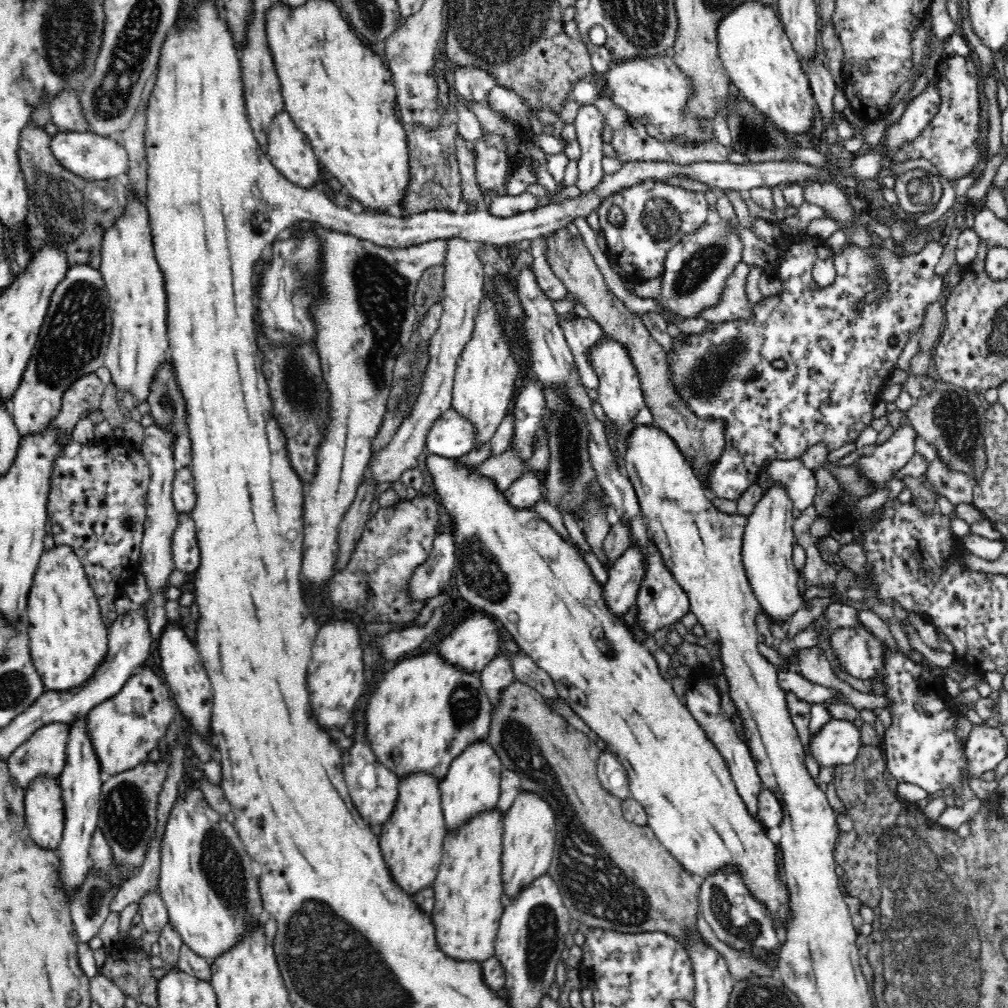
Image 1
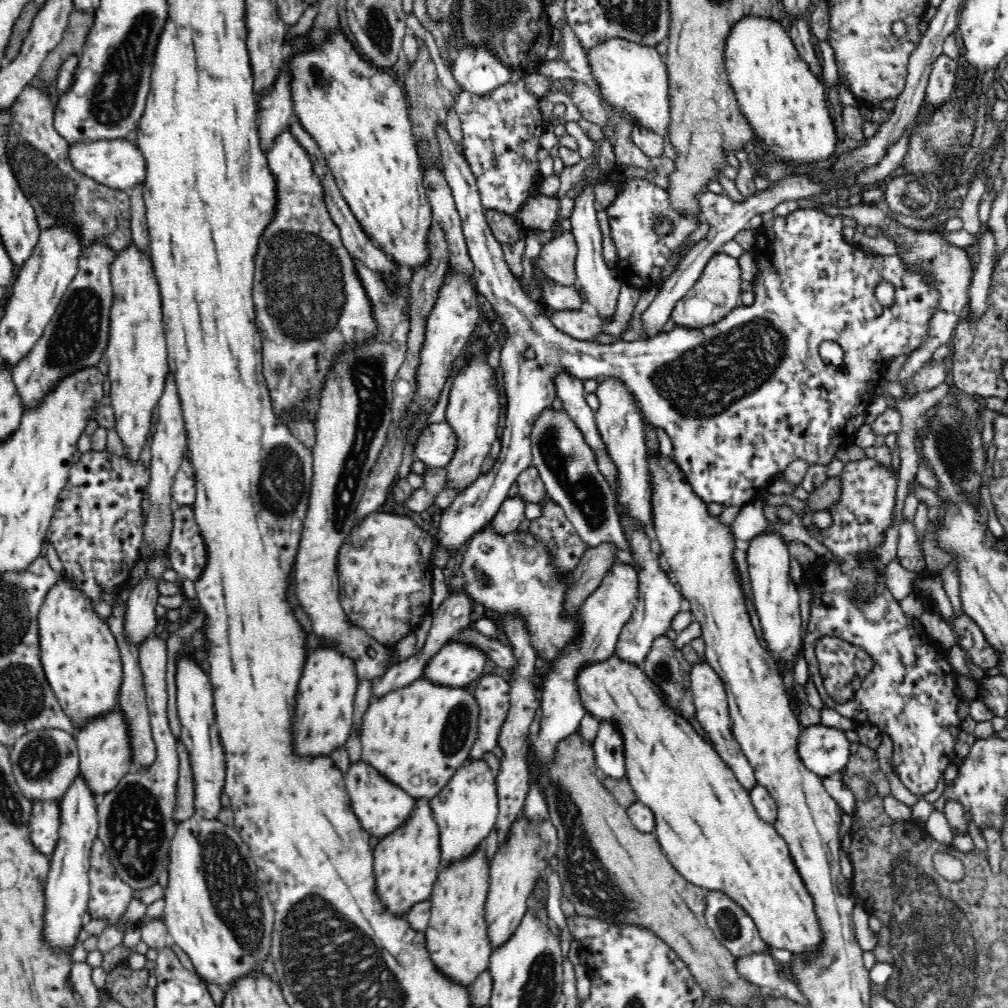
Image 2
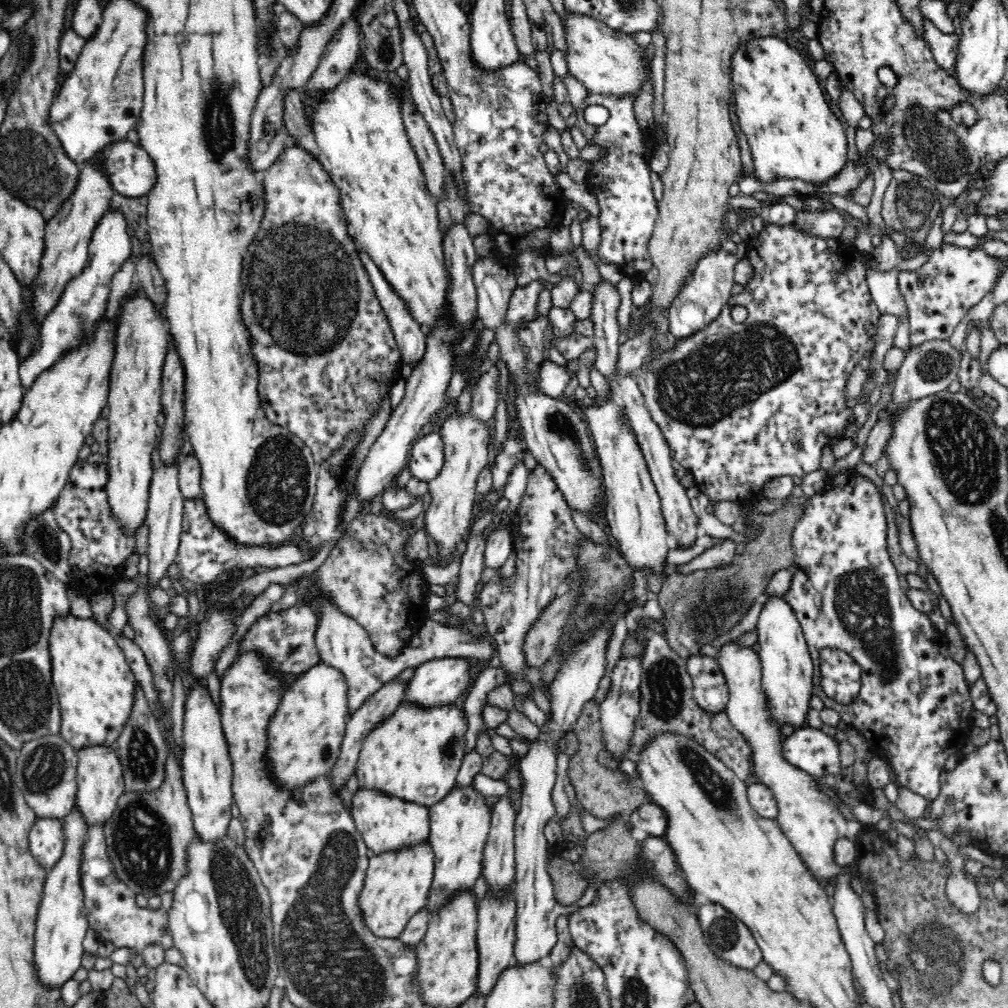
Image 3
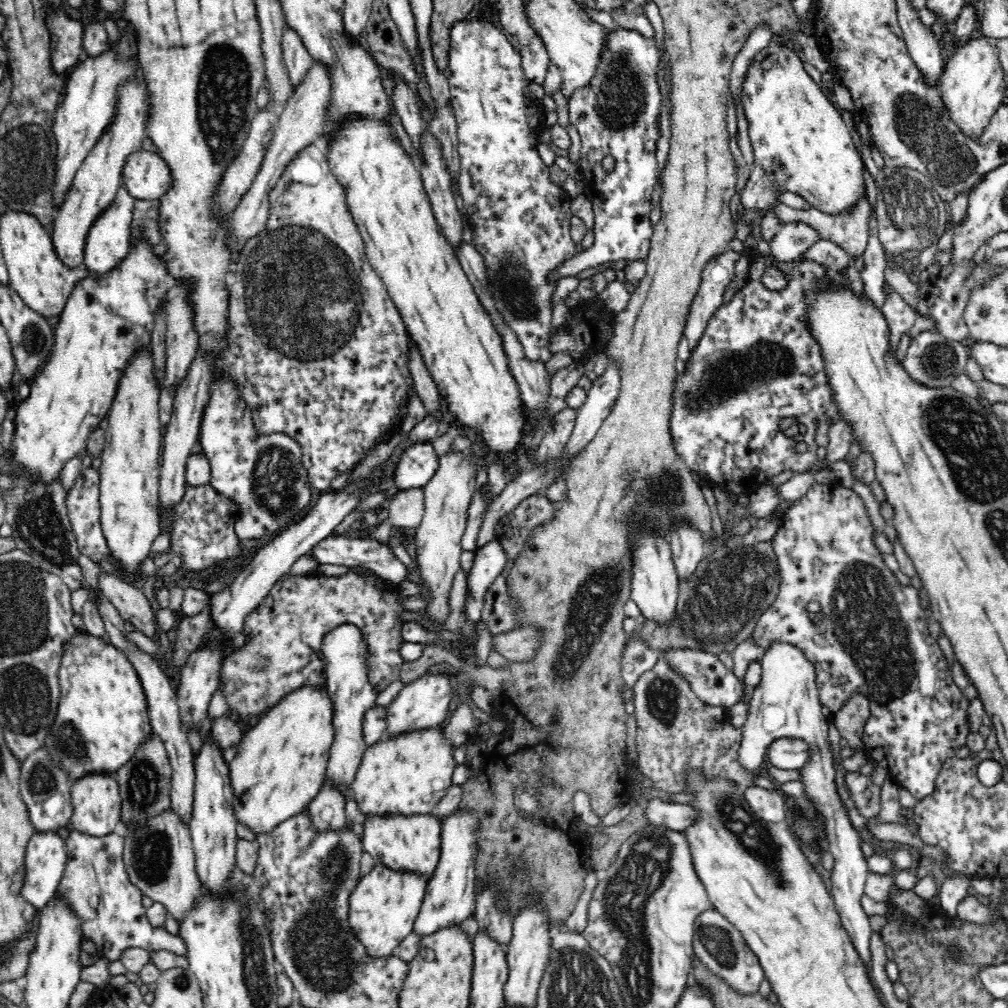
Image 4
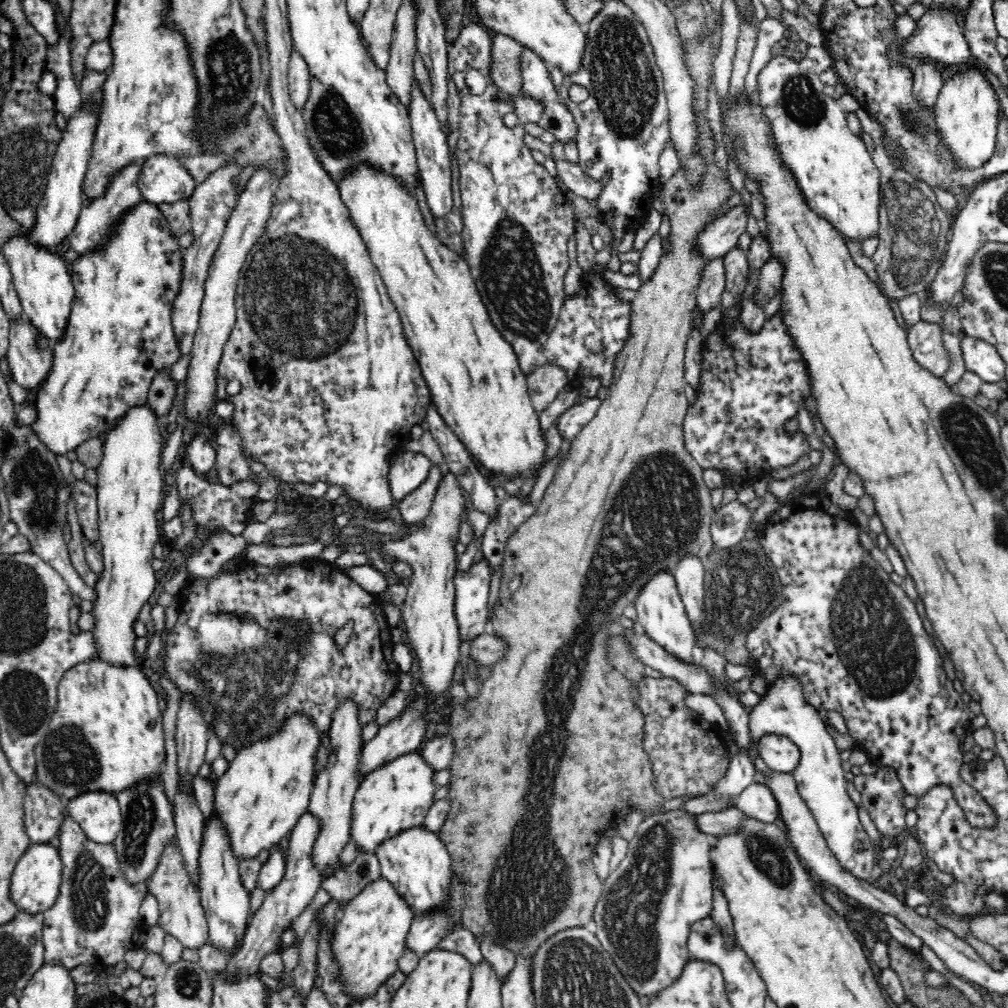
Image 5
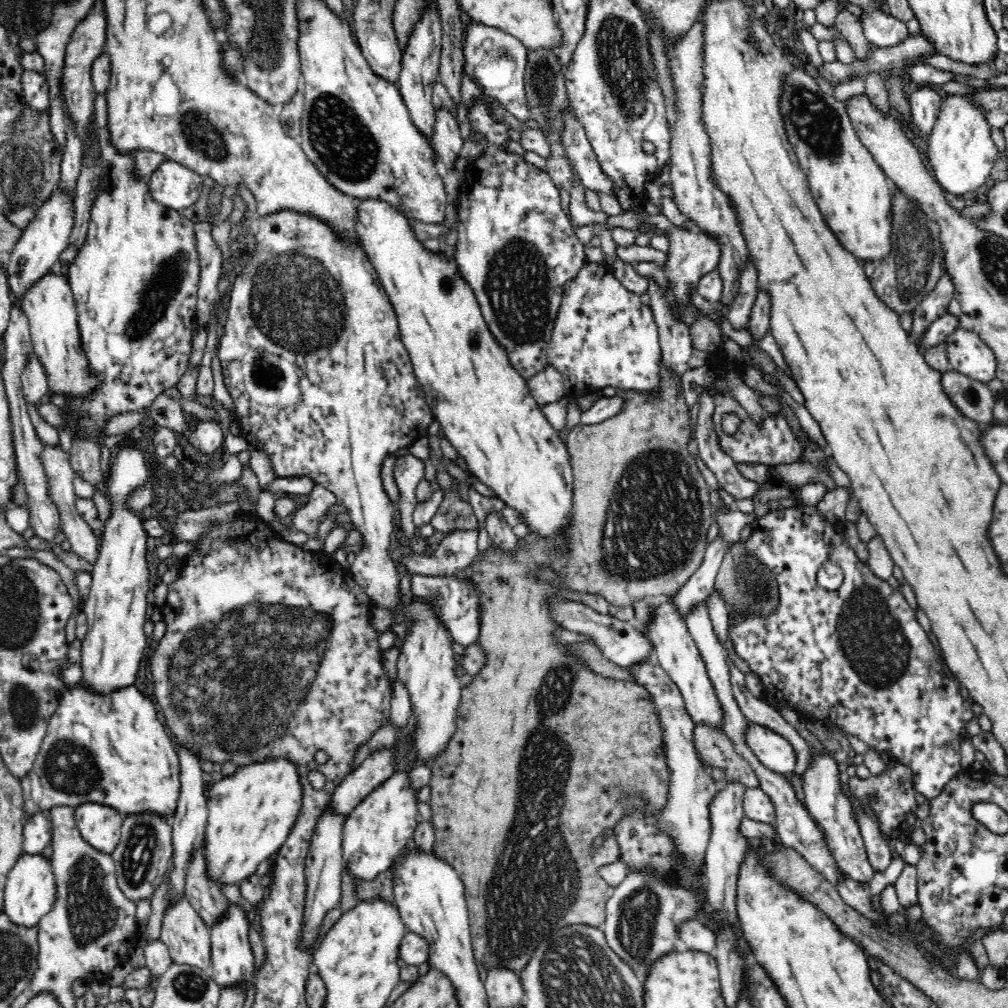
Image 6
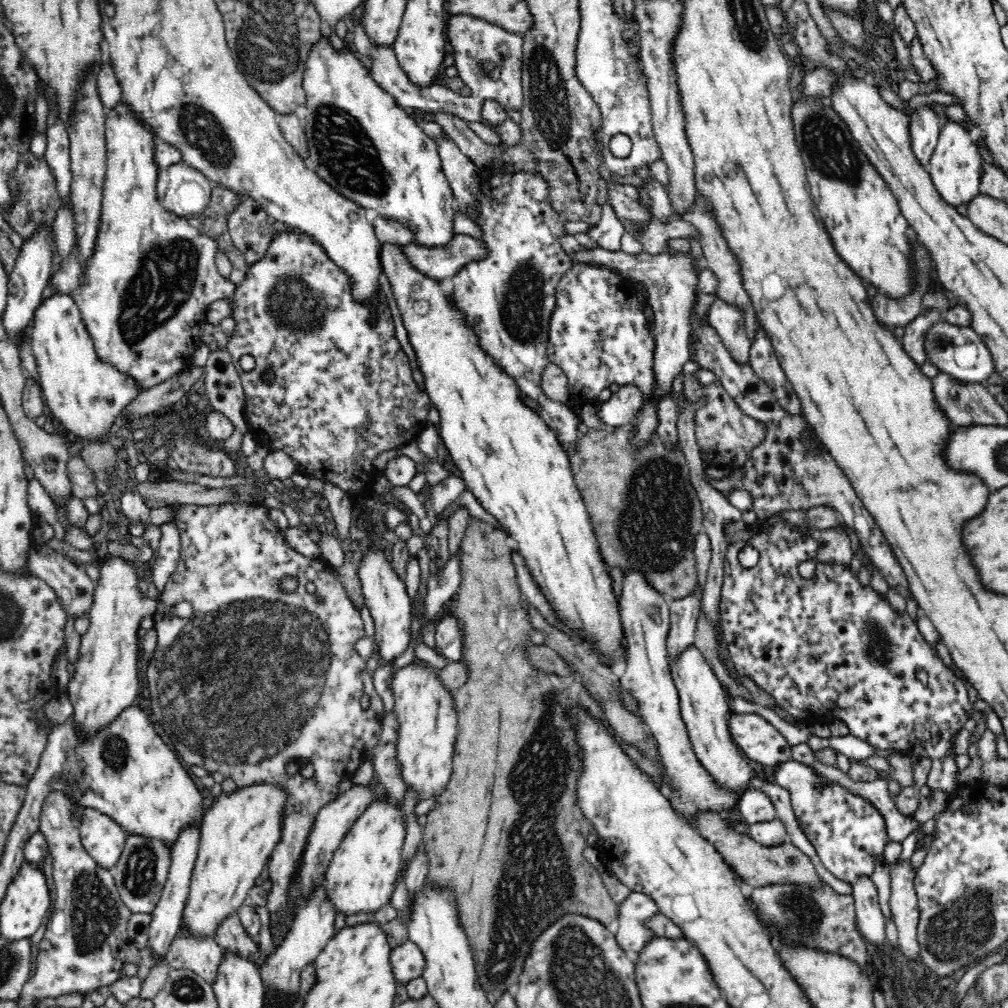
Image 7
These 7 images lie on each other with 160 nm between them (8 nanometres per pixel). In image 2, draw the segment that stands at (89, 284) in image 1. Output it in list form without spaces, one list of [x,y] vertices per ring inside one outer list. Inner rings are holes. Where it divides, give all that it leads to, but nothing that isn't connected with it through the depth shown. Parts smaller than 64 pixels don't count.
[[[90,244],[86,248],[86,254],[78,259],[76,276],[61,296],[42,338],[34,344],[28,356],[14,366],[11,379],[20,397],[23,412],[36,410],[60,380],[84,368],[96,366],[100,358],[104,358],[109,341],[109,317],[113,301],[109,262],[115,252],[103,244]]]

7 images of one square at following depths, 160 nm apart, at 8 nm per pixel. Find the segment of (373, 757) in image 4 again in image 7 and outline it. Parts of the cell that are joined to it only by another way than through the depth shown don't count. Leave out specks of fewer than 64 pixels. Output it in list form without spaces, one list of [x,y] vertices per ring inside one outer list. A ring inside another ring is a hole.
[[[374,802],[362,813],[334,852],[322,884],[332,907],[334,907],[334,913],[341,913],[345,918],[362,913],[371,915],[390,903],[397,878],[400,875],[405,836],[402,814],[397,807],[391,806],[390,803]]]

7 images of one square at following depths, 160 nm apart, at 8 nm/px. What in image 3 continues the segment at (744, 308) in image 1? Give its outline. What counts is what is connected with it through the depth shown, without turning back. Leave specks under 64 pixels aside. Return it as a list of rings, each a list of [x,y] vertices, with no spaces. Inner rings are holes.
[[[740,243],[737,246],[738,248],[733,253],[720,248],[701,258],[692,276],[690,276],[690,280],[667,308],[669,332],[677,340],[692,336],[695,332],[708,326],[720,315],[721,306],[730,300],[730,290],[735,284],[735,266],[740,259],[746,258],[743,256],[743,252],[747,250],[747,245]]]

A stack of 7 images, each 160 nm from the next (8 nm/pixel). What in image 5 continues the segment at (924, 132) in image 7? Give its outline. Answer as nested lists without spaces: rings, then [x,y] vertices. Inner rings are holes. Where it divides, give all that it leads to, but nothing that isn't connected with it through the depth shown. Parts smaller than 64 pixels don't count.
[[[930,61],[922,62],[914,70],[912,95],[924,108],[935,110],[938,93],[943,85],[944,74],[943,67]]]

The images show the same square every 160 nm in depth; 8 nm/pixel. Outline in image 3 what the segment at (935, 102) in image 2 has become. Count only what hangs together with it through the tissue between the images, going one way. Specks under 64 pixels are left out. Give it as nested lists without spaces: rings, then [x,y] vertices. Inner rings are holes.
[[[924,19],[925,40],[931,49],[934,59],[940,68],[951,72],[957,62],[957,48],[961,36],[955,32],[946,34],[932,24],[932,21]]]

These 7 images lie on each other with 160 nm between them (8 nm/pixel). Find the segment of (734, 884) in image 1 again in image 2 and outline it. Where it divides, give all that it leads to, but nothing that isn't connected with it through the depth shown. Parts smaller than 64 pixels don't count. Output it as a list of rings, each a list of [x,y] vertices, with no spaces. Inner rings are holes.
[[[708,889],[705,903],[708,927],[734,957],[772,950],[770,943],[760,937],[756,921],[724,889]]]

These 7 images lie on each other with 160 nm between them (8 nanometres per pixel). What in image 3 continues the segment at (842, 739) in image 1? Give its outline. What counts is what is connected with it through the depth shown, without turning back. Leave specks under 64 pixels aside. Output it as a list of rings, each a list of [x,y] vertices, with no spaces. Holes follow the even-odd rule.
[[[813,727],[796,729],[782,745],[784,759],[814,776],[836,775],[840,770],[839,744]]]

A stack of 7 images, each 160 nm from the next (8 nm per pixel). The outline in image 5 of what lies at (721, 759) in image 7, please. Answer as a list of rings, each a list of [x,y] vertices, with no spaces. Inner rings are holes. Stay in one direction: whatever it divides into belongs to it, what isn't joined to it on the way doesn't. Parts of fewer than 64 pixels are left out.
[[[668,571],[656,572],[655,575],[644,585],[644,588],[641,588],[640,596],[634,601],[637,610],[636,625],[676,660],[695,663],[692,652],[697,646],[697,638],[679,596],[675,577]]]

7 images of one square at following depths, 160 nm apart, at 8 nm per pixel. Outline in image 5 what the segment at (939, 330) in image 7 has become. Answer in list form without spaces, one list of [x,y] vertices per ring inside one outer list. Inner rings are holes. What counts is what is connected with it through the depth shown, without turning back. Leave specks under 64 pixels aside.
[[[962,335],[960,348],[966,371],[974,372],[983,382],[998,382],[1004,378],[1004,361],[996,347],[984,340]]]

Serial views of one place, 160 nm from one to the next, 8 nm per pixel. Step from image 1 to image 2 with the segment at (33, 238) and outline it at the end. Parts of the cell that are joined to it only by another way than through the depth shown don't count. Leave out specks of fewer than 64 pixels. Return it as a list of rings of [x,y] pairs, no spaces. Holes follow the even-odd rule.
[[[26,86],[13,108],[15,120],[10,126],[8,157],[16,179],[35,210],[40,231],[73,228],[79,236],[81,256],[90,244],[103,244],[112,250],[123,249],[131,238],[131,206],[127,191],[109,188],[80,175],[69,162],[68,141],[53,125],[55,108],[44,86]],[[100,200],[104,206],[100,206]]]

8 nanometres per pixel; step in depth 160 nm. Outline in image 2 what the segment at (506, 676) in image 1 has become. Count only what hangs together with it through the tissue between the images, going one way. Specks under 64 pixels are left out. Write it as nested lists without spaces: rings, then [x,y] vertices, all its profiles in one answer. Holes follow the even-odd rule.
[[[500,673],[482,674],[473,686],[480,703],[480,722],[478,738],[470,750],[468,759],[482,757],[497,745],[497,738],[510,708],[510,683],[504,680]]]

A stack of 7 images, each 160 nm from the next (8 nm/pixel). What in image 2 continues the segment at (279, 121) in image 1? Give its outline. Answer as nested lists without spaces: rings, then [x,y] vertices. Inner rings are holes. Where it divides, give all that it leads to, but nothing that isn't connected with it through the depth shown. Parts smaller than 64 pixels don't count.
[[[290,126],[273,138],[267,150],[267,161],[279,182],[280,202],[272,224],[260,238],[252,286],[255,322],[263,342],[262,370],[276,417],[279,419],[282,411],[306,407],[308,417],[314,421],[315,426],[315,412],[319,392],[323,387],[323,376],[327,373],[335,352],[367,339],[375,331],[375,325],[365,292],[353,274],[351,257],[341,241],[339,228],[327,211],[324,187],[314,173],[308,151],[298,143]]]

